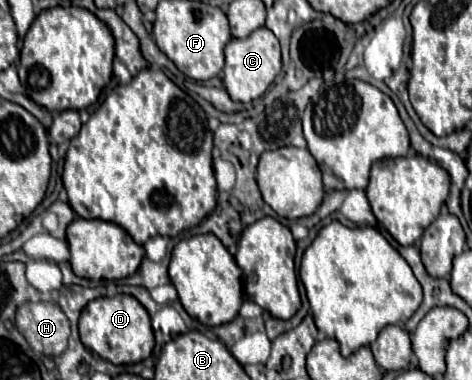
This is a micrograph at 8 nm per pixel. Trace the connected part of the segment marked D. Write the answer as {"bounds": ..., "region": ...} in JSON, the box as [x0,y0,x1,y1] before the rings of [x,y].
{"bounds":[79,294,155,364],"region":[[[117,294],[113,298],[103,296],[91,300],[81,312],[79,336],[89,350],[97,352],[101,358],[113,364],[137,364],[149,358],[155,346],[149,312],[137,298],[129,294]]]}

